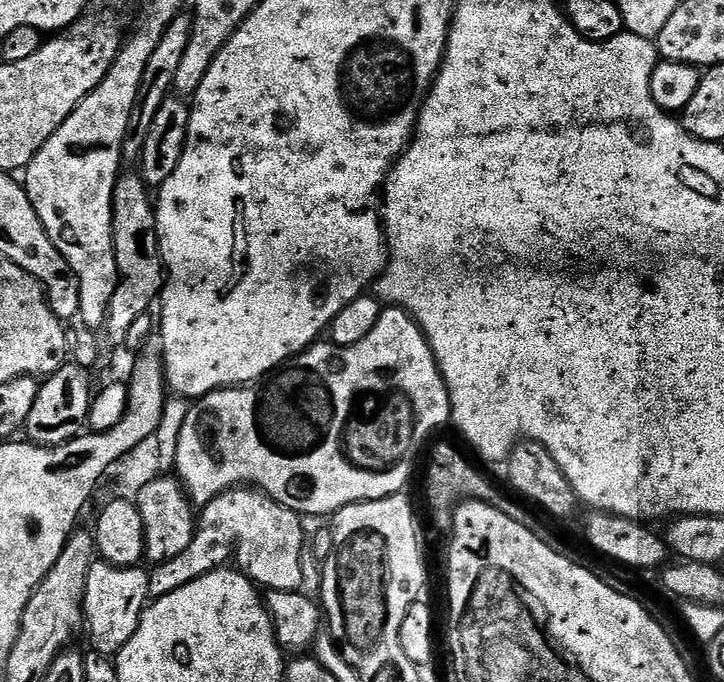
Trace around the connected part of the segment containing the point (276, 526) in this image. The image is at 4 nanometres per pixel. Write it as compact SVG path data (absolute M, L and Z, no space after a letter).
M241 486L239 488L232 488L229 492L223 492L221 496L215 496L209 504L203 505L202 511L198 516L198 523L196 526L196 533L190 542L190 546L186 546L186 550L182 550L182 554L178 554L178 558L170 558L166 562L155 565L151 569L148 578L148 594L149 597L155 598L157 596L165 596L174 590L178 590L182 586L186 586L190 582L194 582L198 578L202 578L206 574L210 574L216 568L223 568L228 565L235 565L239 571L243 572L249 580L255 582L261 589L271 590L273 592L294 592L303 585L304 579L302 578L302 550L306 547L306 540L304 540L304 528L302 525L301 517L295 512L291 512L289 508L284 508L277 500L270 498L267 494L257 490L252 486Z

